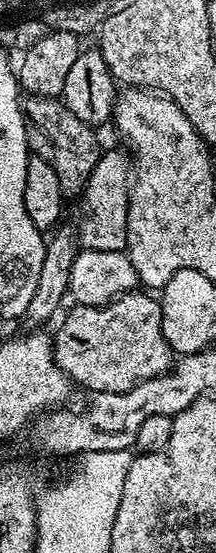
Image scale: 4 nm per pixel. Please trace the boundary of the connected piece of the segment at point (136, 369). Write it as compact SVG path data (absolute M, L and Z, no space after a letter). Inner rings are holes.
M133 290L111 299L107 304L76 304L68 313L63 313L64 321L56 328L56 336L51 337L52 353L65 376L73 385L81 384L89 388L89 393L125 392L143 380L163 376L169 371L174 353L162 334L160 325L160 302L155 295L144 290Z

